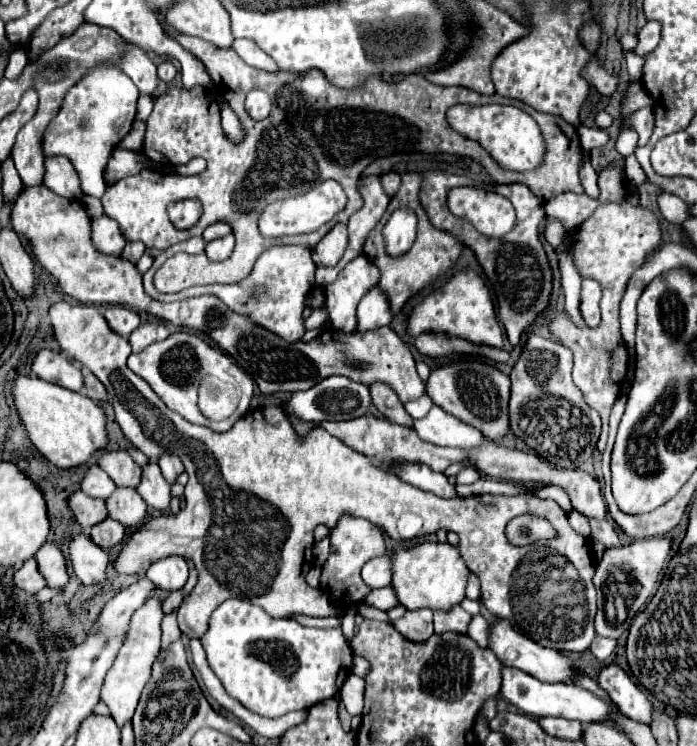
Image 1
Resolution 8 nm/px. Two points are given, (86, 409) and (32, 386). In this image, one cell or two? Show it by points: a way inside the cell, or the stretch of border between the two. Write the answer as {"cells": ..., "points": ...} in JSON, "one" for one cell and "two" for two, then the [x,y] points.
{"cells":"one","points":[[61,407]]}

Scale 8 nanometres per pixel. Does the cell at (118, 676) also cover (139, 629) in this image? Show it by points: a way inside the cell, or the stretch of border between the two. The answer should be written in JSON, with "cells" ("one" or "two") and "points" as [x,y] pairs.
{"cells":"one","points":[[143,656]]}

